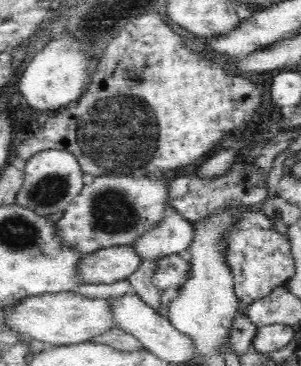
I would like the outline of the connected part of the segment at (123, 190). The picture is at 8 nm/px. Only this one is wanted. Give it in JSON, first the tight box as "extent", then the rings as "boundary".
{"extent":[57,175,173,254],"boundary":[[[153,175],[95,176],[93,182],[85,184],[75,200],[63,210],[63,216],[57,222],[57,232],[65,243],[84,254],[112,246],[133,245],[135,240],[155,230],[167,214],[173,213],[173,208],[168,208],[169,190],[167,178]]]}

